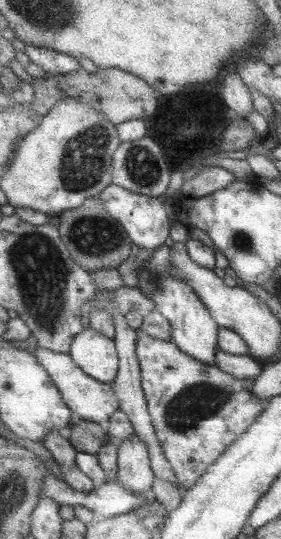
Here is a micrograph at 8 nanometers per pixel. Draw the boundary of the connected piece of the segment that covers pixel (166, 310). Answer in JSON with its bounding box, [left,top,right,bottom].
[135,245,218,363]

